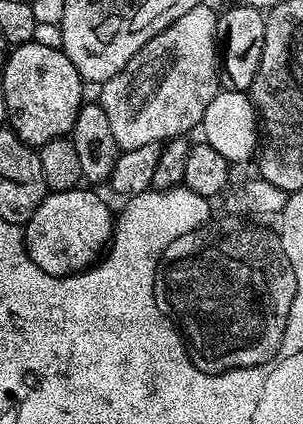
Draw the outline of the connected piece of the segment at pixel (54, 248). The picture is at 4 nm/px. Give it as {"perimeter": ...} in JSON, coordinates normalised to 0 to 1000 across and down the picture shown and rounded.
{"perimeter":[[[310,443],[158,453],[122,498],[109,498],[89,519],[76,540],[76,575],[135,639],[178,653],[218,653],[300,632],[356,585],[373,547],[373,502],[366,512],[363,488],[300,446]]]}

